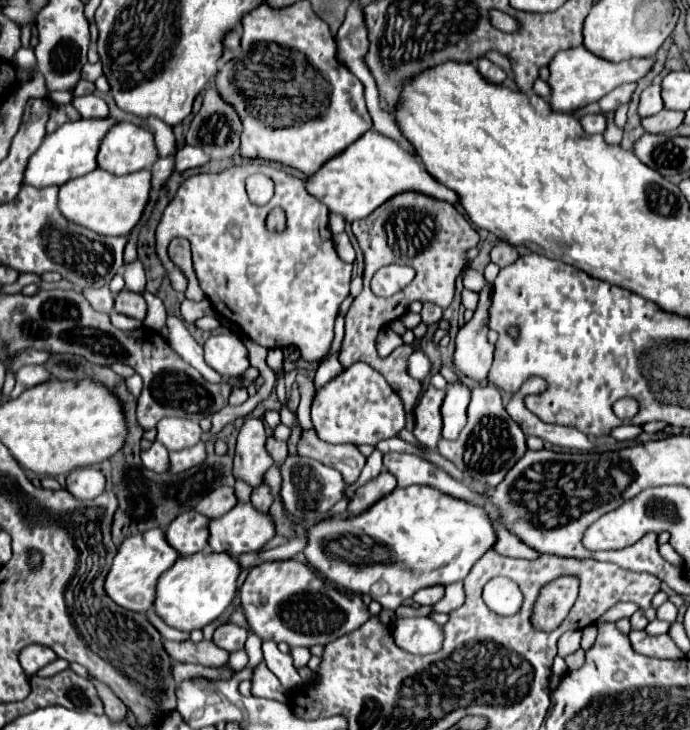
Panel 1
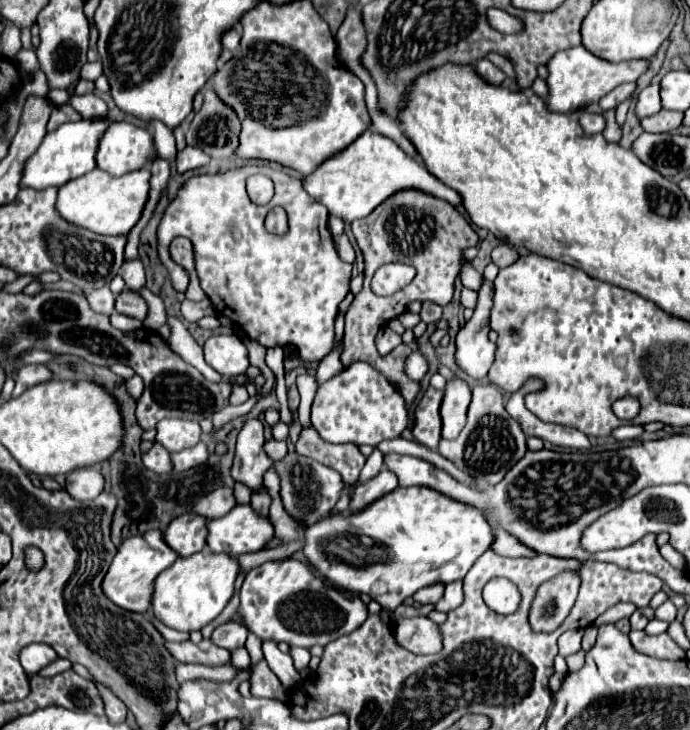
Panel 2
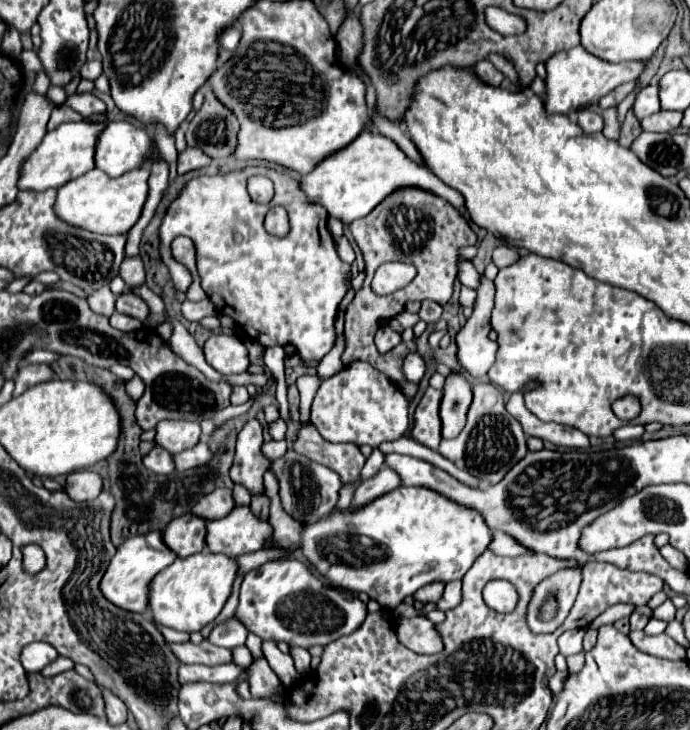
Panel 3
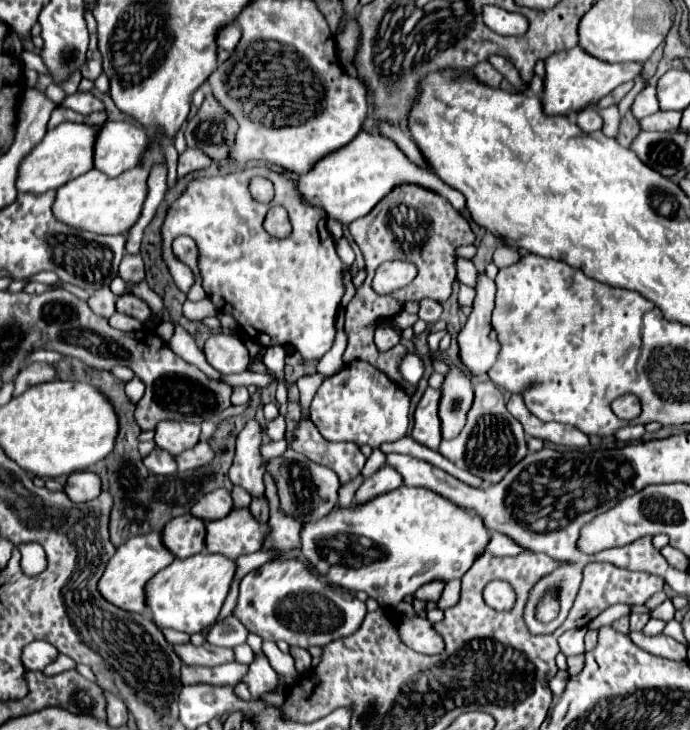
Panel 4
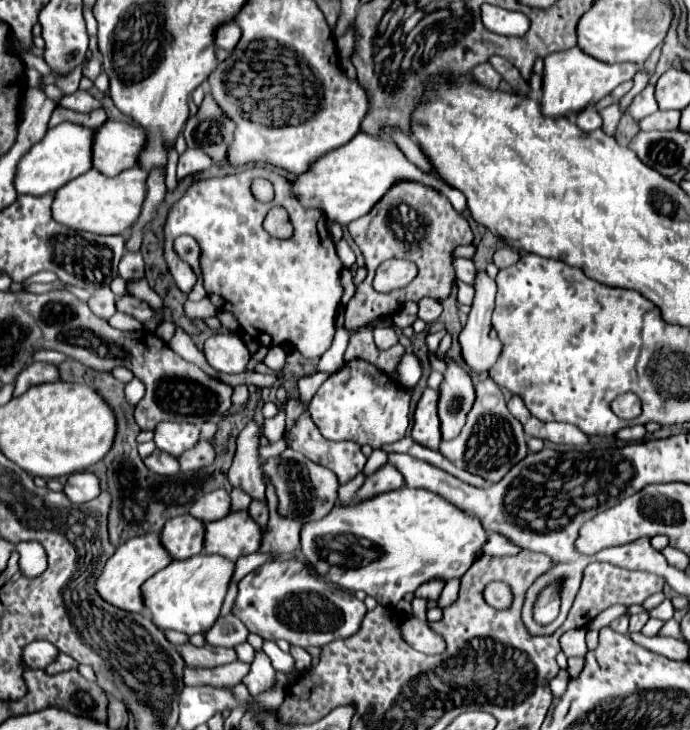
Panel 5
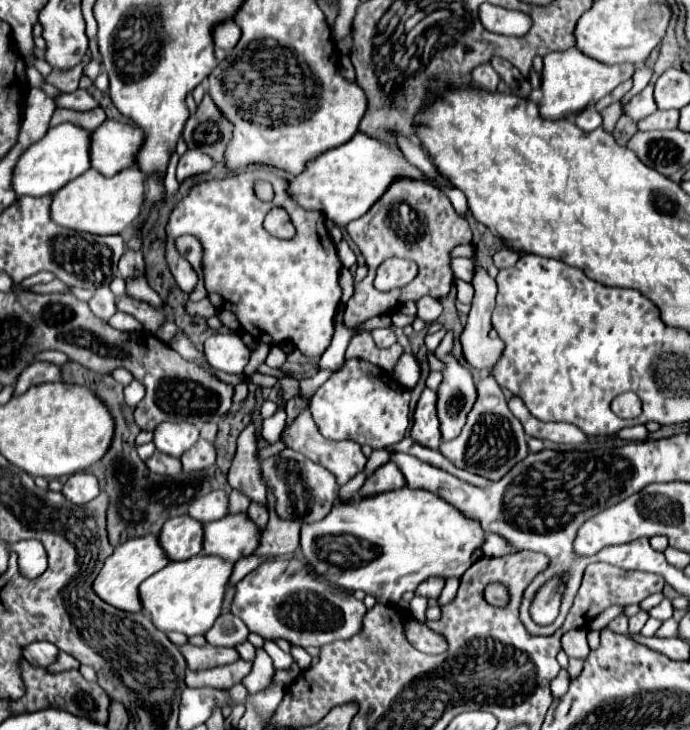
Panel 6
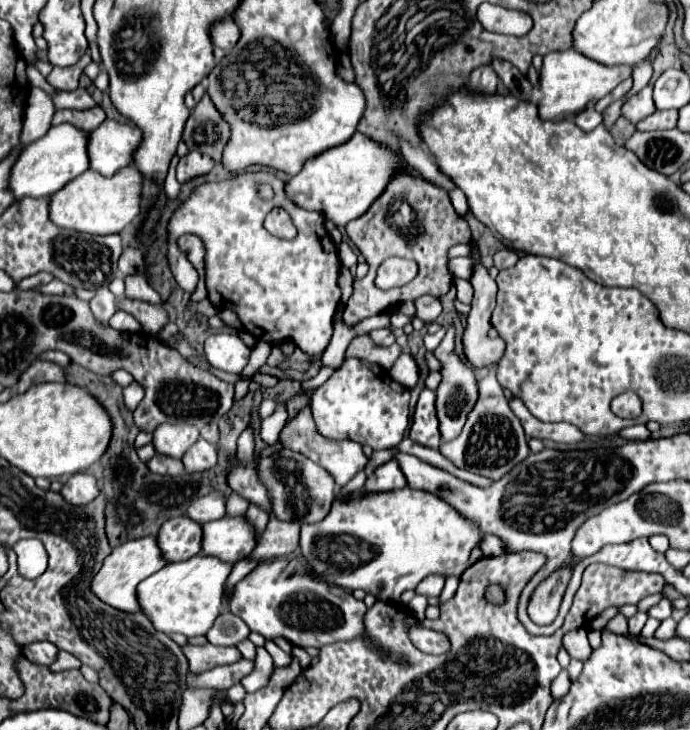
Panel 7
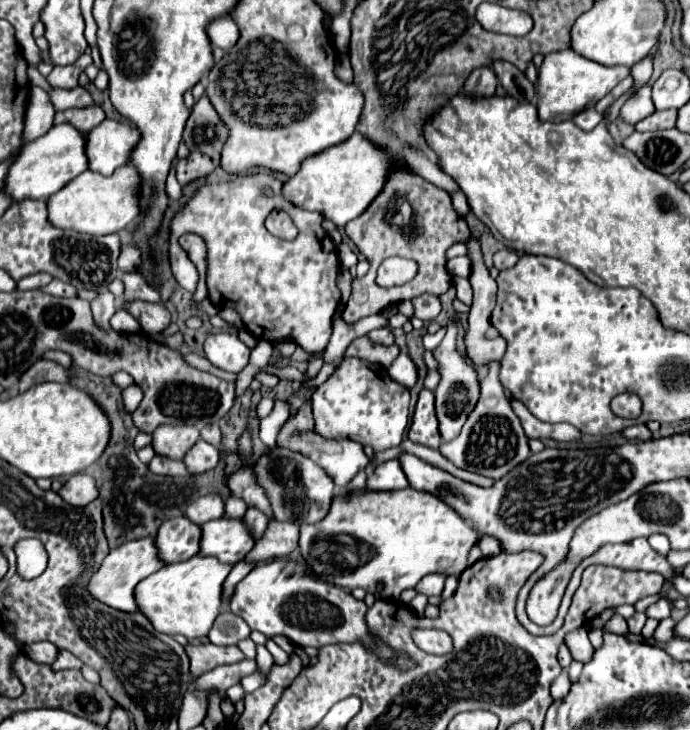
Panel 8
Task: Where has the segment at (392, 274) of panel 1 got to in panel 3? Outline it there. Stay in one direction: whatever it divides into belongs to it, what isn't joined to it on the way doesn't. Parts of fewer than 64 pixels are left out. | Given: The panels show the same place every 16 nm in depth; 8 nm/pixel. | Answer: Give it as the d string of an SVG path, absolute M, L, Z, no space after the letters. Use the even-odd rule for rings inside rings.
M388 262L376 270L374 280L372 280L372 290L380 296L394 294L396 290L408 286L414 276L416 276L416 268L412 264Z

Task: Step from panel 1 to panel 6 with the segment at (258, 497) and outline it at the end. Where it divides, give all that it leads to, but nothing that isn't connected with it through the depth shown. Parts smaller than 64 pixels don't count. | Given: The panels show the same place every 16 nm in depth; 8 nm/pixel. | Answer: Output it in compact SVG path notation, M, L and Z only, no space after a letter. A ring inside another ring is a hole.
M250 504L248 516L256 522L256 526L260 530L266 528L266 522L268 522L268 510L266 510L266 506L262 506L262 504Z

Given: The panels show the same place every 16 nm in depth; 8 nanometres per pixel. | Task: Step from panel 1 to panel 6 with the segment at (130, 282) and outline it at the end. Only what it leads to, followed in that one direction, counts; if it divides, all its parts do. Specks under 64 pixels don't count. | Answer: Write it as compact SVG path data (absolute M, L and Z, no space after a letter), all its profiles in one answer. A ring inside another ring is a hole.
M126 250L126 254L120 258L118 262L118 270L122 274L122 278L138 278L144 276L144 260L140 252L130 252Z

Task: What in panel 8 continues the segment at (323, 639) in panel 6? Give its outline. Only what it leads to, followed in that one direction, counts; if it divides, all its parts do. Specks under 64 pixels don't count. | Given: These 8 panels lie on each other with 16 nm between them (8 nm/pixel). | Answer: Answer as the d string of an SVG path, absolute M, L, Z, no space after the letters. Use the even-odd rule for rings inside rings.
M274 560L256 566L242 582L238 582L230 600L230 610L244 618L250 630L258 630L266 638L278 634L286 636L302 648L368 640L368 628L364 622L368 606L344 588L308 576L306 566L298 560Z

